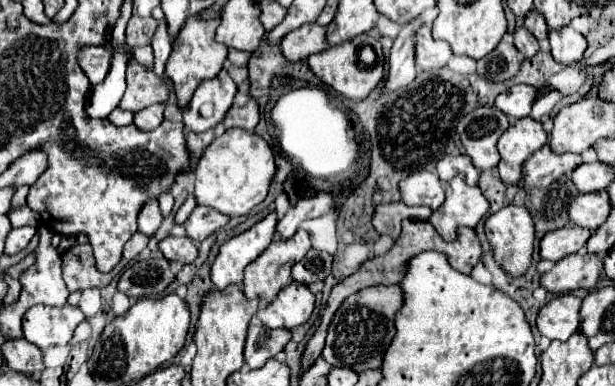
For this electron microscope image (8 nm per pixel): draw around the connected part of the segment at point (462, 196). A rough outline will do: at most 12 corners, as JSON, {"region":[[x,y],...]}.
{"region":[[462,175],[446,183],[446,201],[430,223],[444,241],[476,227],[488,201]]}

